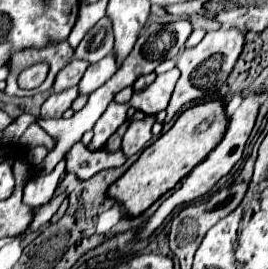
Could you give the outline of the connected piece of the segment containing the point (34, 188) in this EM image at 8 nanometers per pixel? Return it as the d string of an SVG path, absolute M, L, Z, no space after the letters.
M66 160L60 161L60 166L56 166L56 170L52 174L46 174L46 176L34 176L32 180L28 180L28 184L24 187L24 204L32 207L40 206L40 204L46 204L50 200L50 196L54 194L56 186L58 186L58 180L60 176L64 174L66 170Z

